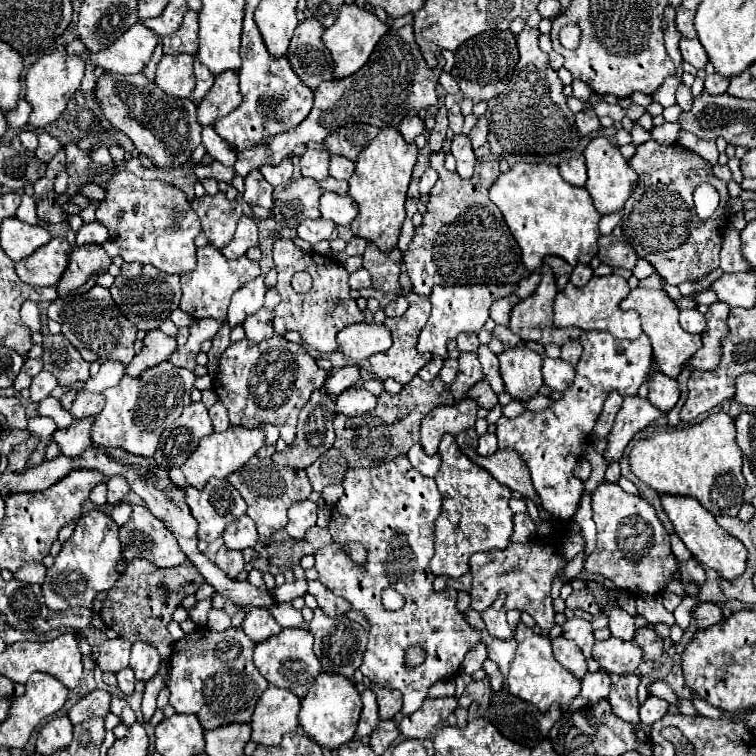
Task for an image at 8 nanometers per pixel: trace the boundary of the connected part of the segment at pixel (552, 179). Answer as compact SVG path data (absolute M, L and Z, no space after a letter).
M517 163L509 169L509 173L503 173L499 181L491 187L489 193L491 201L501 209L505 223L509 231L513 233L517 245L521 247L521 261L529 271L537 271L547 255L555 255L565 259L569 265L589 265L589 261L597 255L597 239L599 239L599 219L601 213L595 209L591 195L585 187L573 187L569 185L561 175L559 169L553 165L531 165L531 163Z

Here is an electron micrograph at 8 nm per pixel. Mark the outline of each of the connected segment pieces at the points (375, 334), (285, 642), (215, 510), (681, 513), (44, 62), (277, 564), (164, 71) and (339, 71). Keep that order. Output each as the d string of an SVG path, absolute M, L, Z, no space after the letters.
M357 323L339 331L339 351L351 359L351 363L361 363L371 355L385 353L393 341L385 325L379 323Z
M283 629L279 637L271 637L263 641L263 645L255 645L255 665L263 673L263 677L275 685L289 689L299 699L303 699L309 687L315 683L317 675L321 673L319 659L313 655L313 637L305 629Z
M211 479L205 489L185 487L185 503L199 523L197 537L209 543L221 537L225 527L247 509L245 499L227 479Z
M659 495L661 507L669 521L673 523L675 533L679 539L685 543L685 547L693 553L695 559L699 559L703 565L715 569L721 577L725 579L735 579L745 571L745 561L747 561L747 551L739 541L735 541L731 535L727 535L725 529L721 529L715 521L715 517L693 497L681 497L681 495Z
M59 47L57 51L39 57L31 65L31 69L25 75L25 93L23 93L25 101L31 105L31 115L29 115L29 121L27 121L27 129L45 129L61 117L69 99L73 97L73 93L81 85L83 71L85 71L83 59L79 55L69 57L65 53L65 47Z
M315 525L301 540L291 539L287 531L281 529L271 537L259 537L255 547L243 551L243 557L245 557L245 563L253 565L253 569L259 569L261 573L279 575L299 565L303 556L314 555L317 549L329 543L333 543L333 539L327 528Z
M163 55L157 71L155 83L167 95L173 97L191 97L191 89L195 89L195 75L193 75L193 55Z
M343 5L335 23L327 27L321 37L333 57L333 79L345 79L357 73L367 63L367 57L373 53L377 41L387 33L387 29L389 27L367 9L359 9L357 5Z

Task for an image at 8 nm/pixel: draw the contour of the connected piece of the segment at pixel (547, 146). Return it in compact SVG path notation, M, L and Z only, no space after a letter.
M525 27L517 35L519 63L507 85L503 97L491 99L487 105L487 121L491 121L489 145L493 155L517 153L545 157L553 153L563 153L579 147L581 135L575 125L575 115L567 107L567 97L563 95L563 83L553 69L549 69L549 57L537 45L539 29Z

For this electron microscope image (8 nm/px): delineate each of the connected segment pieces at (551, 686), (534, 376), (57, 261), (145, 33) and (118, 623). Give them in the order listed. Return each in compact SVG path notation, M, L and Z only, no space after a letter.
M519 623L515 629L515 639L517 639L517 653L507 675L507 691L511 695L533 703L535 707L539 707L539 711L547 711L553 703L565 705L579 695L581 681L577 677L571 677L571 673L567 673L555 661L549 637L537 635L525 623Z
M523 343L499 353L501 377L505 391L519 401L527 401L539 393L543 385L543 359Z
M51 239L47 245L37 249L27 261L19 261L15 265L19 279L33 287L57 285L67 269L71 249L73 247L67 243L67 239Z
M135 23L111 47L89 57L97 67L107 73L131 75L143 71L143 67L151 61L155 47L157 35L151 33L151 29L147 29L143 23Z
M133 559L127 571L115 581L113 589L107 591L99 615L105 619L107 627L111 627L119 637L131 643L145 641L153 645L165 661L171 655L175 643L167 631L171 613L181 605L187 595L195 593L201 585L203 575L195 569L195 565L191 565L191 561L185 561L175 569L159 569L145 559Z

